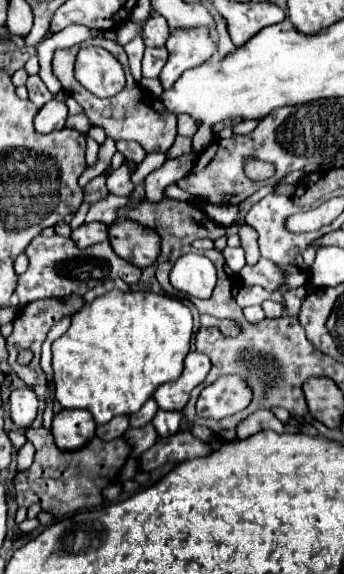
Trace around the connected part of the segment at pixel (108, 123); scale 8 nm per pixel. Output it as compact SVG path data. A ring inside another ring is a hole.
M95 37L95 39L89 39L81 45L75 45L75 47L65 47L65 49L59 49L55 51L53 55L53 73L55 77L61 81L63 89L65 91L71 91L71 97L85 109L85 115L89 117L91 125L99 125L105 129L105 133L109 137L113 137L115 141L117 139L125 139L125 141L137 141L147 153L153 153L153 151L159 151L159 153L167 153L167 149L173 145L175 141L175 135L177 135L177 117L175 113L167 111L163 105L161 105L161 99L159 97L153 97L149 93L145 93L139 83L135 83L135 79L131 77L129 73L129 63L127 63L127 53L123 51L123 47L115 41L109 41L105 37ZM87 45L99 45L103 49L107 49L109 53L113 53L113 57L123 65L125 69L125 77L127 77L127 85L123 91L119 91L117 95L113 97L107 97L107 99L99 99L95 97L91 91L87 91L85 87L81 87L81 83L75 79L73 75L73 63L75 63L75 55L81 47L87 47Z

